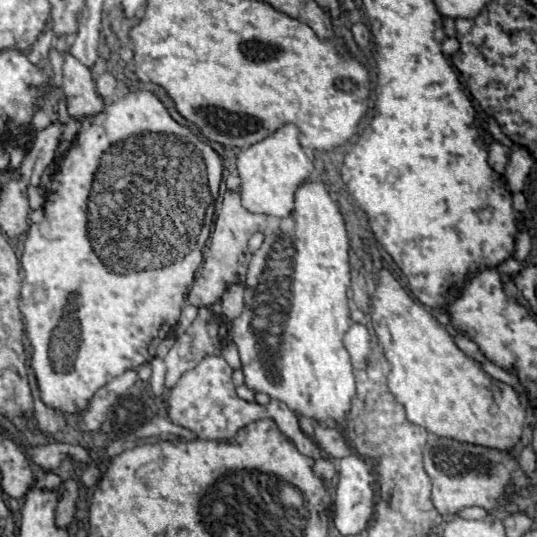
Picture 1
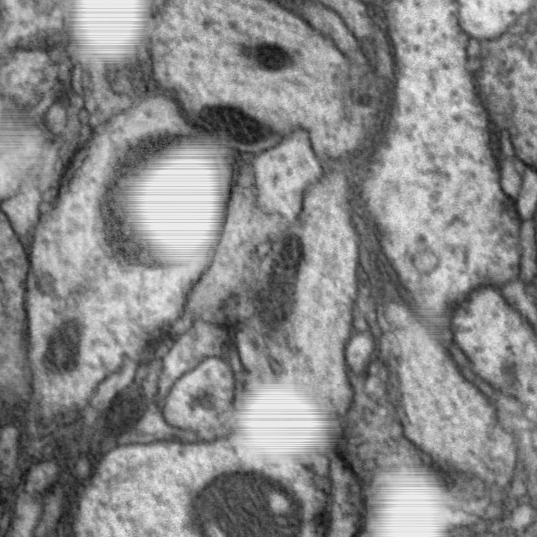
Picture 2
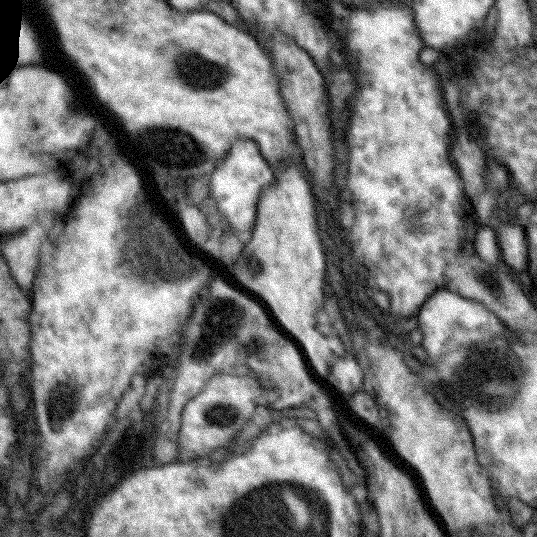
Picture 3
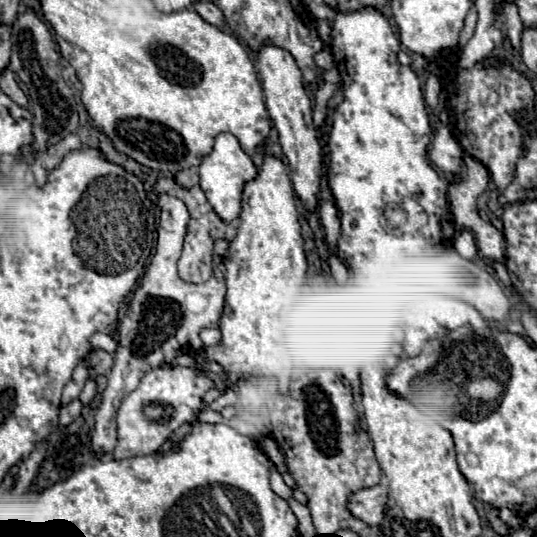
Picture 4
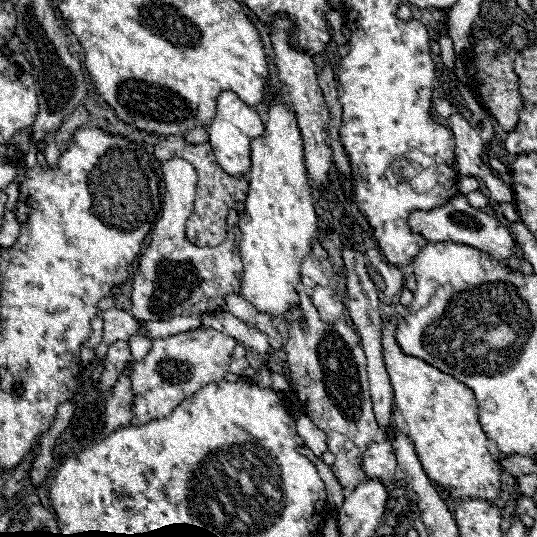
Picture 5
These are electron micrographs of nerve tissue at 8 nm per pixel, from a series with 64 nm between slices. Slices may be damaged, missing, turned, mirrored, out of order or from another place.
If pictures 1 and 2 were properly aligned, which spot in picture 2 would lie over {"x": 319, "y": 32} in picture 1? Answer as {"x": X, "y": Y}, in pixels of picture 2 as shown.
{"x": 340, "y": 43}

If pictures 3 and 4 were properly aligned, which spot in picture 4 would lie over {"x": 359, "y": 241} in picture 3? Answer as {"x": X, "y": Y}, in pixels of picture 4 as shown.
{"x": 339, "y": 241}

